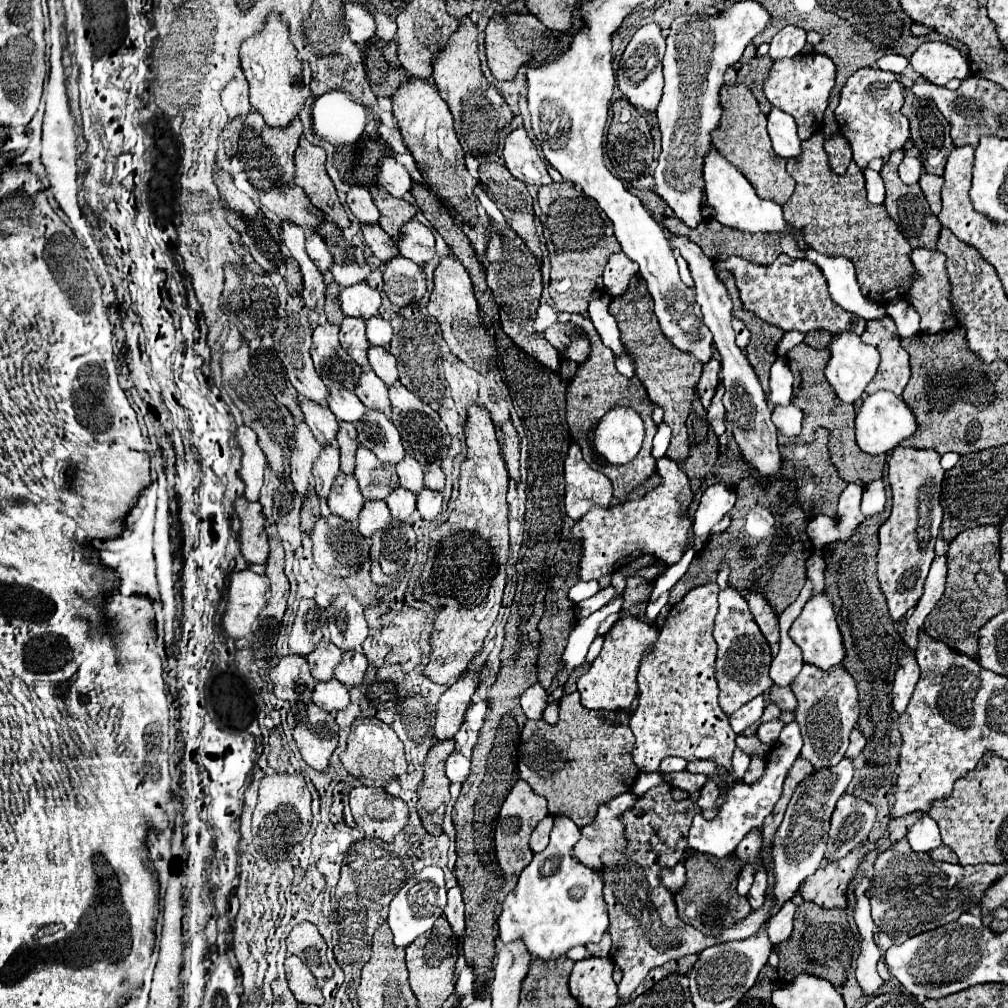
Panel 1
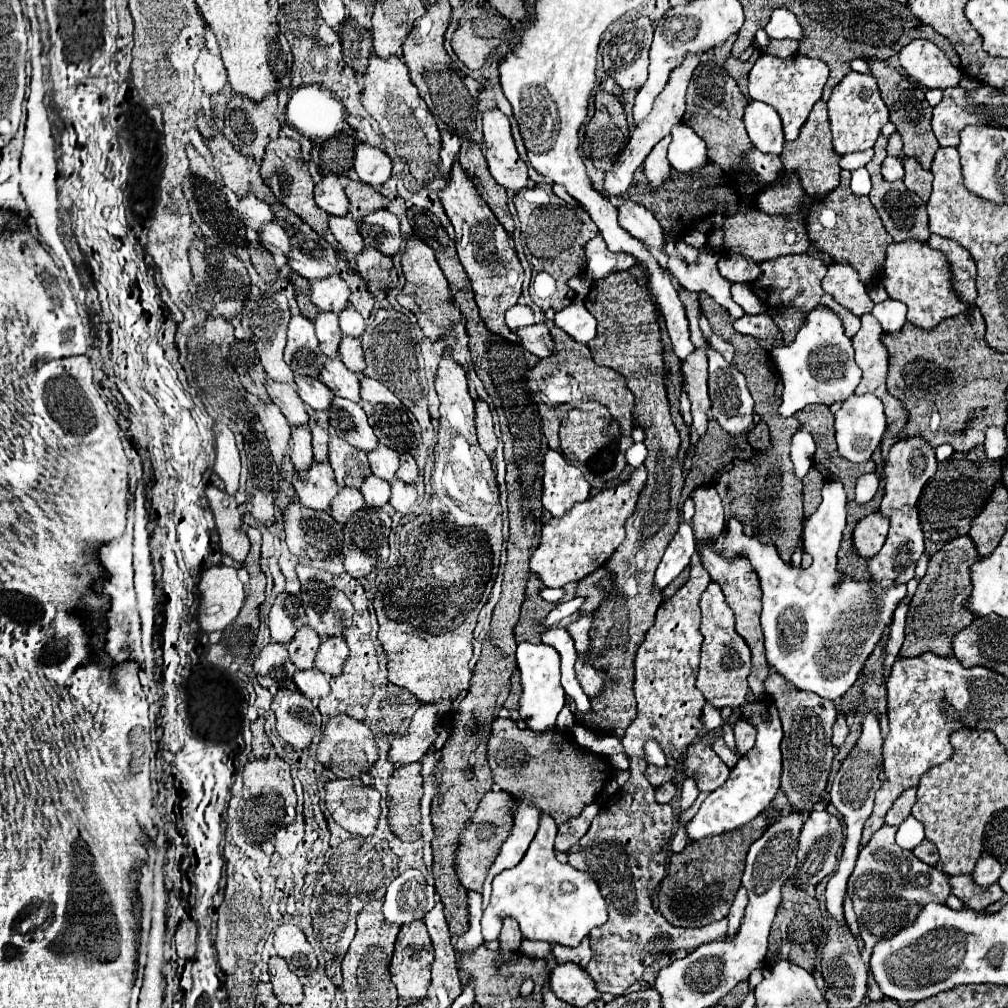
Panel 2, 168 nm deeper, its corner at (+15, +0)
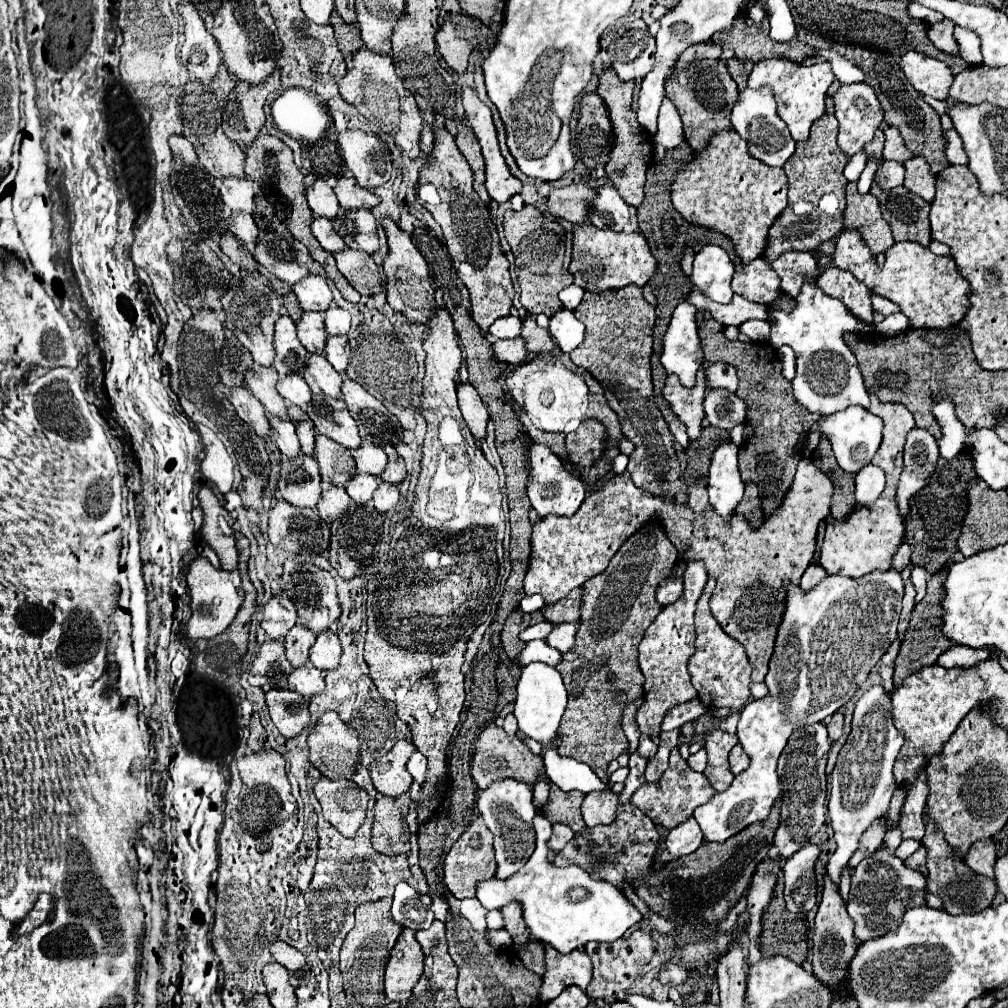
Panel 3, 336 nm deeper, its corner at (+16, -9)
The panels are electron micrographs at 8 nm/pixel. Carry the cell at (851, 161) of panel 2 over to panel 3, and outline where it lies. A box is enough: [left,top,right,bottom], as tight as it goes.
[844,150,868,182]

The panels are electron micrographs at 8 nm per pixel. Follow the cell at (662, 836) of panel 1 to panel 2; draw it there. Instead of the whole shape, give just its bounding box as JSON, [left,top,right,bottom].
[569,761,727,995]

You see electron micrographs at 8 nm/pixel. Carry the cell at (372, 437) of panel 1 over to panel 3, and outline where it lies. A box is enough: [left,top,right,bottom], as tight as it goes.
[306,394,362,448]

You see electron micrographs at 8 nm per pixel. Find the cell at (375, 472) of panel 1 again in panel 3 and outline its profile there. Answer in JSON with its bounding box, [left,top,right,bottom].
[314,434,356,486]

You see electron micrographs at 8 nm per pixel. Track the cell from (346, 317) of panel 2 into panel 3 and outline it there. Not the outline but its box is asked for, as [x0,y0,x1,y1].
[324,304,350,334]

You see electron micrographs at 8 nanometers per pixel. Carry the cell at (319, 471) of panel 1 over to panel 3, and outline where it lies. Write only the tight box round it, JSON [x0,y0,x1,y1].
[266,414,300,458]

